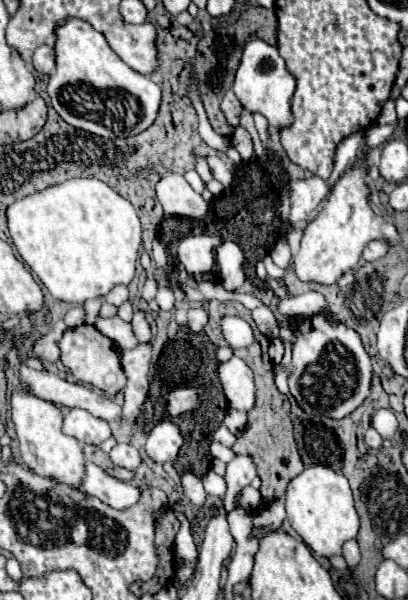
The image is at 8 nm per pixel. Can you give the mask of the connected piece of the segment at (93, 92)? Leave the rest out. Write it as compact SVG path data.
M64 19L62 25L56 25L54 29L56 35L56 69L50 75L50 83L48 83L48 97L52 107L56 109L56 113L70 123L76 129L84 129L88 133L100 135L100 137L108 137L108 139L118 139L118 137L130 137L130 135L138 135L140 131L148 129L152 125L152 121L158 115L158 107L160 107L160 87L146 75L136 73L134 69L130 69L106 43L104 35L96 29L92 29L92 25L88 25L88 21L80 21L80 19Z

